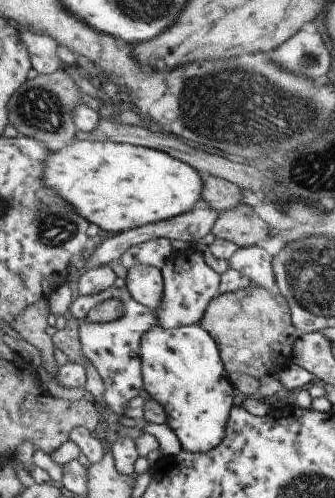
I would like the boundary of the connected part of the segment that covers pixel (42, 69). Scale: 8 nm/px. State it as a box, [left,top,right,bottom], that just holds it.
[21,31,63,74]

